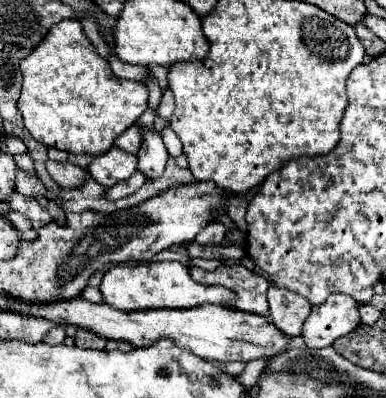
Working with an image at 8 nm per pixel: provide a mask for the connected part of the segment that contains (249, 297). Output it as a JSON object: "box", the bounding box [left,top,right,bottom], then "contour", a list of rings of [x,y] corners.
{"box":[191,266,269,314],"contour":[[[219,266],[213,272],[207,272],[203,268],[191,268],[191,278],[201,284],[217,284],[225,286],[231,292],[235,292],[235,300],[231,300],[231,308],[245,310],[253,314],[267,314],[267,288],[269,280],[265,276],[259,276],[253,270],[247,270],[245,266]]]}

